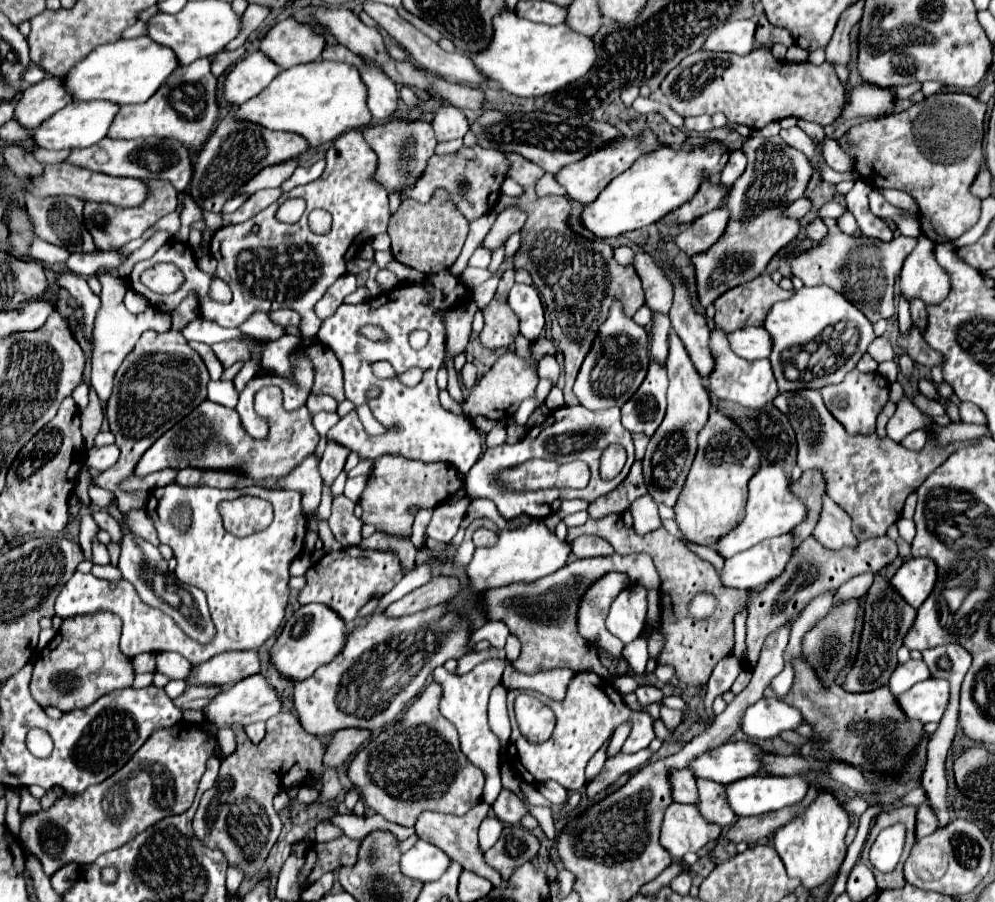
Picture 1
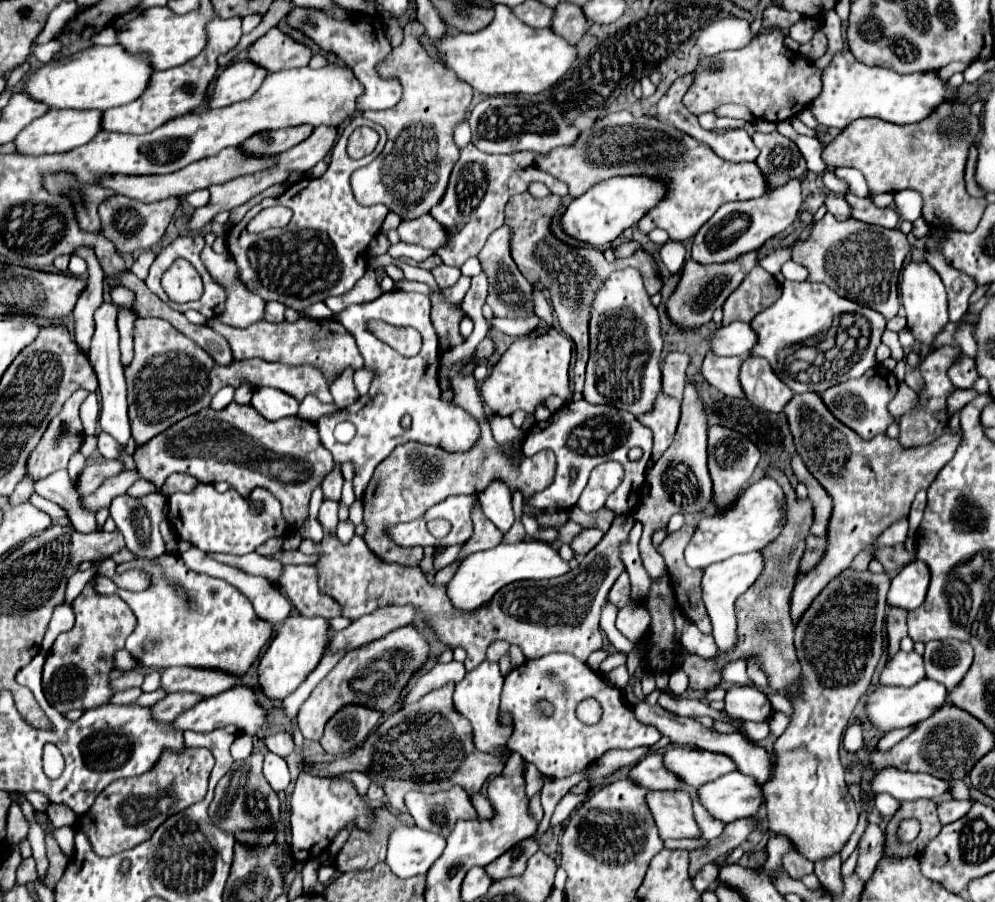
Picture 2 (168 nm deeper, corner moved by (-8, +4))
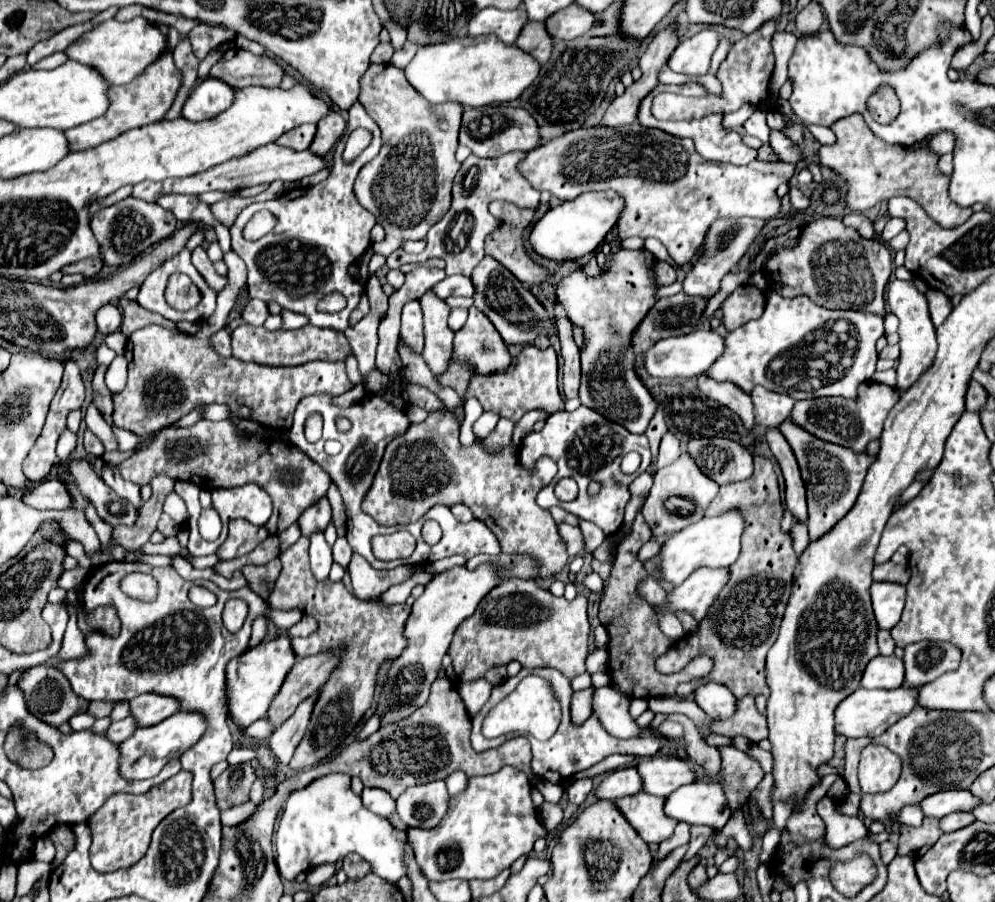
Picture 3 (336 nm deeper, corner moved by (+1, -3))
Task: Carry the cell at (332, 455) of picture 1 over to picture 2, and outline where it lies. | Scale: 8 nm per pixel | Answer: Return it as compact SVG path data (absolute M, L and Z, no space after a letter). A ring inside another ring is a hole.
M340 465L334 467L332 473L326 475L326 479L322 481L322 493L324 493L324 499L330 499L330 501L340 501L340 491L342 491L342 473L340 473Z

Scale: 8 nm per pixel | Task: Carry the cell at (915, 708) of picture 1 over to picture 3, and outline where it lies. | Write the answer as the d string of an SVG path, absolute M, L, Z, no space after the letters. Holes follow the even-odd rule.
M901 686L895 690L867 690L867 688L857 688L849 698L843 700L841 706L837 706L835 712L835 732L843 734L847 738L877 738L881 736L889 726L893 726L897 720L907 716L915 706L917 706L917 688Z

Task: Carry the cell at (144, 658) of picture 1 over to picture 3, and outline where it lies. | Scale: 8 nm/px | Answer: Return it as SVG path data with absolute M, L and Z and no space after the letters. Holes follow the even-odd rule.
M99 700L99 702L91 702L91 704L89 704L89 712L95 714L97 718L103 718L103 716L109 716L109 714L111 714L113 706L115 706L115 702Z

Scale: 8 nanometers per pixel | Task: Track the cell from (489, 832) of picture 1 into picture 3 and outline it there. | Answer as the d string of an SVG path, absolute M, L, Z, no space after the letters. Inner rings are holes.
M453 772L451 776L447 776L445 782L447 782L447 788L449 788L449 794L457 796L457 794L461 794L467 788L469 778L465 776L465 772Z

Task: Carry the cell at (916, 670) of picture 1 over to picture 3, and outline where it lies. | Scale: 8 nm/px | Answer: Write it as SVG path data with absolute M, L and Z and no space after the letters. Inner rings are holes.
M875 656L873 662L865 668L865 676L861 680L863 688L899 688L905 682L905 666L897 656Z

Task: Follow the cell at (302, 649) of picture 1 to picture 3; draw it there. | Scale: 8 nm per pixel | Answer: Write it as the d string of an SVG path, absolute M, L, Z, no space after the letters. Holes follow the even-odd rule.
M277 636L269 642L261 642L259 646L251 648L235 662L235 674L233 674L233 660L227 668L227 680L229 680L229 710L237 726L247 728L255 720L263 718L267 710L271 708L271 702L281 690L281 684L285 682L285 676L295 666L297 656L291 646L289 636Z

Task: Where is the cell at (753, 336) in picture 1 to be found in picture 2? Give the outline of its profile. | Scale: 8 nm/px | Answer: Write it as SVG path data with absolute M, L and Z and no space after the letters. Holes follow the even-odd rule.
M740 321L718 327L714 335L708 339L710 351L714 351L714 355L718 357L732 357L732 355L746 357L754 347L754 343L756 343L756 335L752 327Z

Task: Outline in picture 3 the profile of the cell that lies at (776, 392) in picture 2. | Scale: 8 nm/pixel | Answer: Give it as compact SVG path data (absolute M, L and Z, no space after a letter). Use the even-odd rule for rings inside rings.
M755 386L749 394L753 400L755 410L755 422L765 428L777 428L783 420L791 416L793 410L793 398L777 392L769 392L763 386Z

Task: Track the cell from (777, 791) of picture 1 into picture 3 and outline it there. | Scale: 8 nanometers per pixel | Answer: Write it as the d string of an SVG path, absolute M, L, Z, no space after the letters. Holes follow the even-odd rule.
M699 780L699 782L693 782L693 784L677 788L675 792L671 792L667 796L665 812L669 816L675 816L675 820L679 820L679 822L705 824L705 826L711 826L715 830L721 830L729 820L727 796L725 796L725 790L723 790L719 780Z

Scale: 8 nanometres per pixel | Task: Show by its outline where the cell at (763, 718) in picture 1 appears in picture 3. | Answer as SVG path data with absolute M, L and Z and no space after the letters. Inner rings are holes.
M709 682L695 690L695 702L713 718L713 720L727 720L737 712L737 696L729 692L729 688Z

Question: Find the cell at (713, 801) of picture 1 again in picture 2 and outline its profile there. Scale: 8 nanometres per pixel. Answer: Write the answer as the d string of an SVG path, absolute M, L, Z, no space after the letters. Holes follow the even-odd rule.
M694 799L694 819L700 827L700 835L696 839L704 839L704 841L710 841L710 839L716 839L722 835L724 831L724 823L710 817L710 813L706 813L706 809Z

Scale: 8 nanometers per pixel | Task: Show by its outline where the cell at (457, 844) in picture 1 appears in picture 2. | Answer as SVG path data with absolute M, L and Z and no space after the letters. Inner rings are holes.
M452 787L438 793L410 791L404 797L406 809L420 829L448 837L458 819L474 819L476 809L462 787Z

